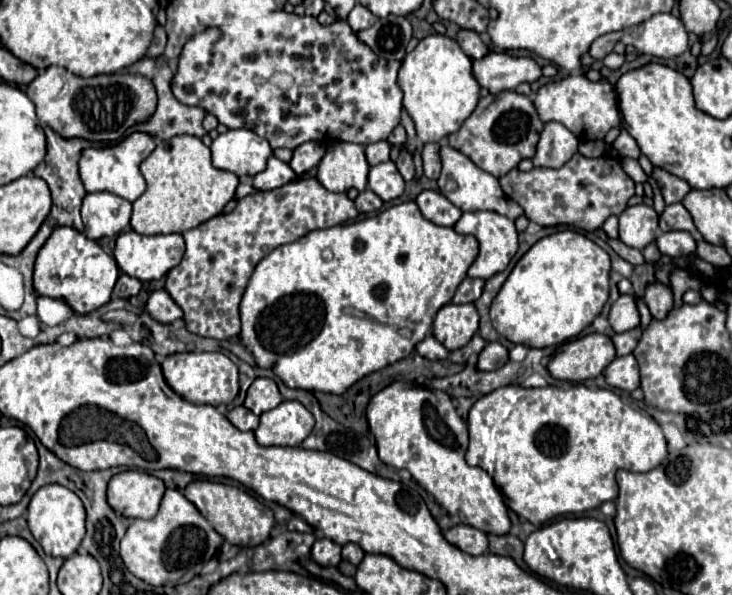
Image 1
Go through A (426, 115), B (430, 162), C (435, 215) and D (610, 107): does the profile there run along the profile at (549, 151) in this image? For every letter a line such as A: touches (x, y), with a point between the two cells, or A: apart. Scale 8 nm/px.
A: apart
B: apart
C: apart
D: touches (566, 127)

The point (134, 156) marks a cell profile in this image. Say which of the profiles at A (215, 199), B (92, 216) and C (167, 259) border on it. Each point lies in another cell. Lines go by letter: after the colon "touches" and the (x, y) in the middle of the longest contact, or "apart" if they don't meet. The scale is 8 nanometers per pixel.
A: touches (142, 174)
B: touches (112, 193)
C: apart

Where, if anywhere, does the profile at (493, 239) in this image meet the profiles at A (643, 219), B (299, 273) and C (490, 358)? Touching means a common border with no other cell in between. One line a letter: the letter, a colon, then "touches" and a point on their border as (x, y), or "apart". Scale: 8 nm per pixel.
A: apart
B: touches (478, 246)
C: apart

